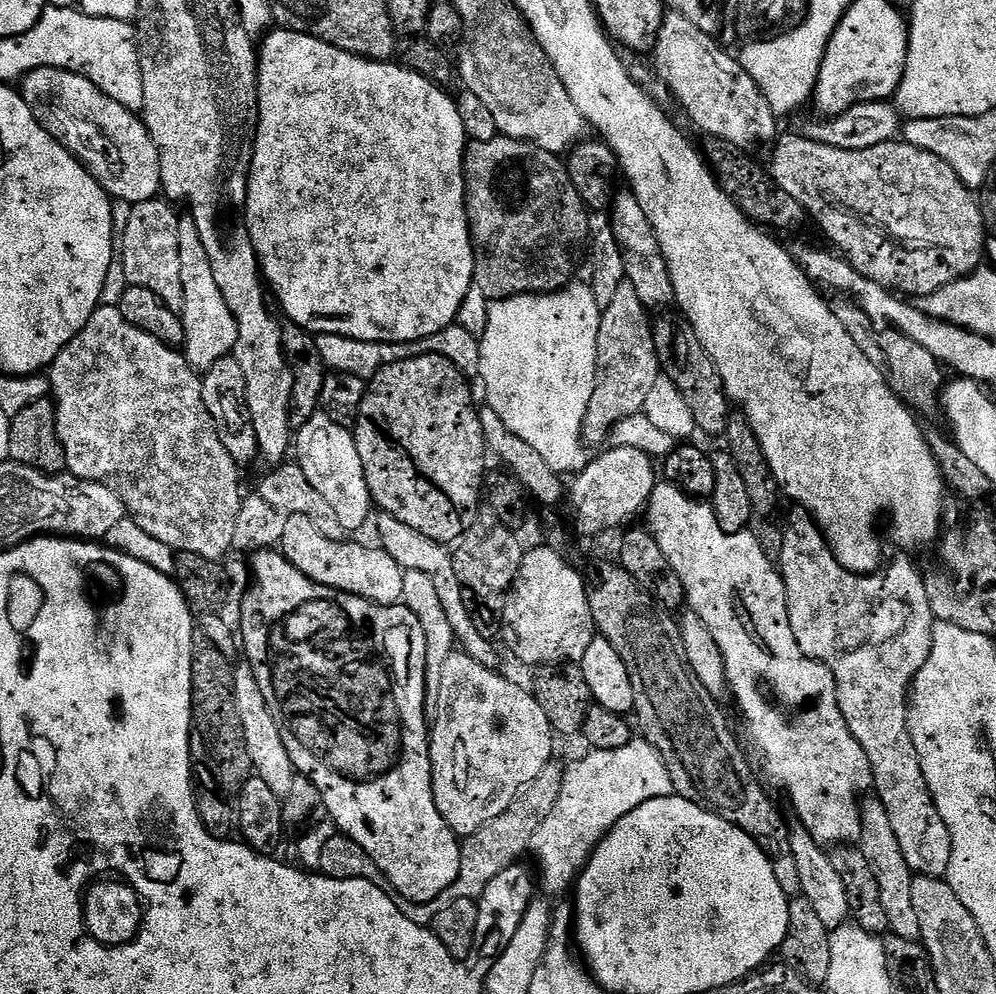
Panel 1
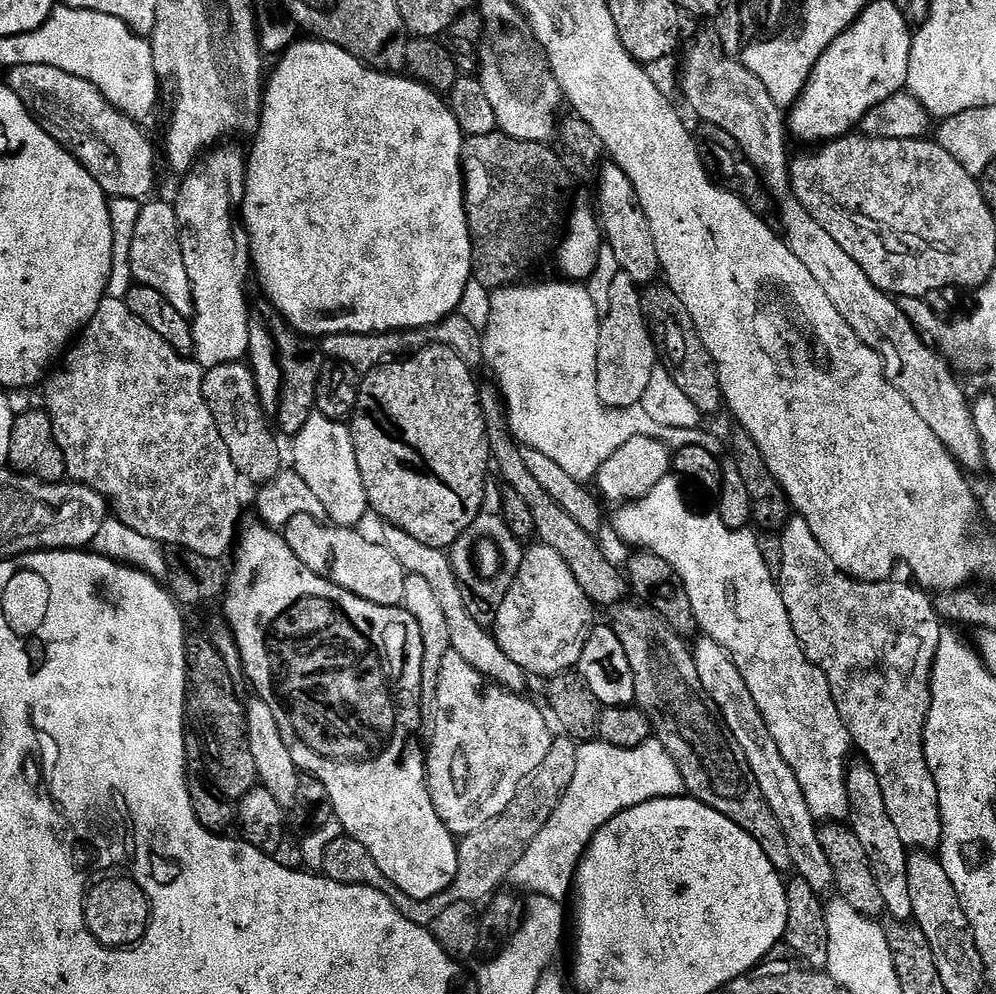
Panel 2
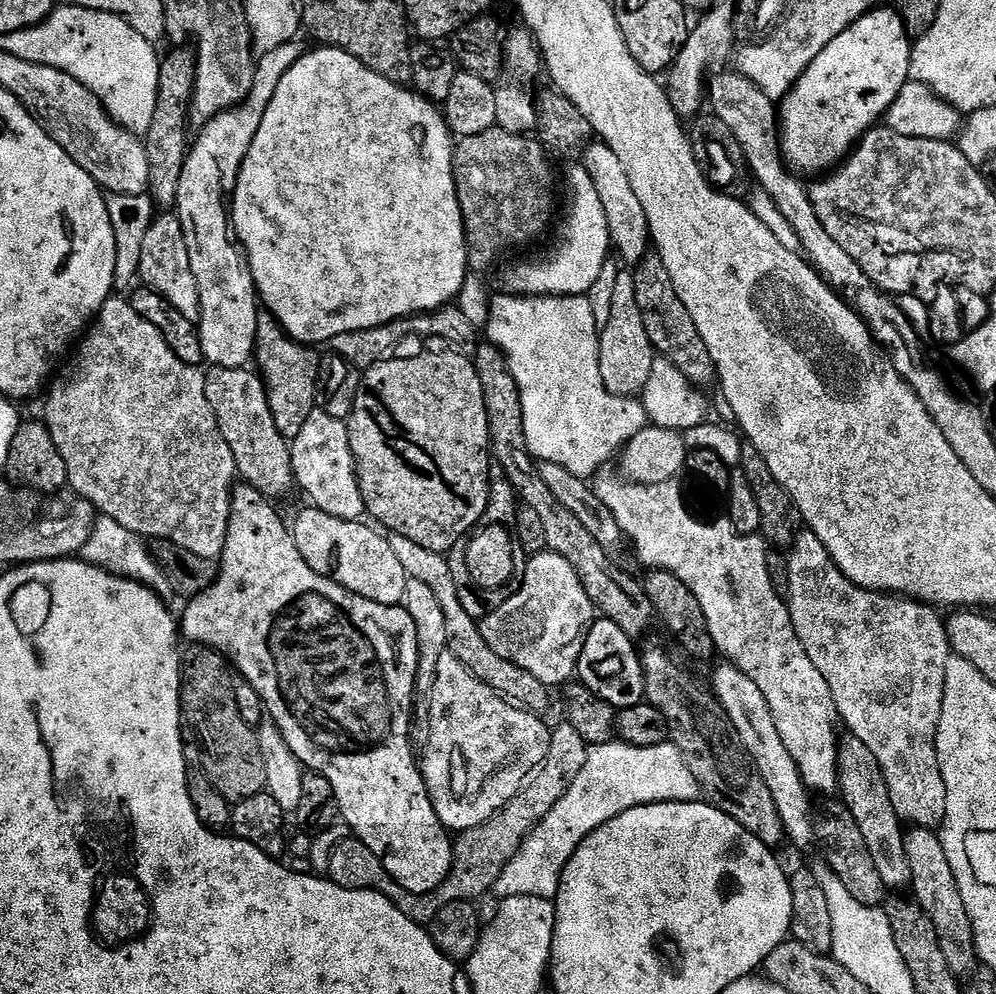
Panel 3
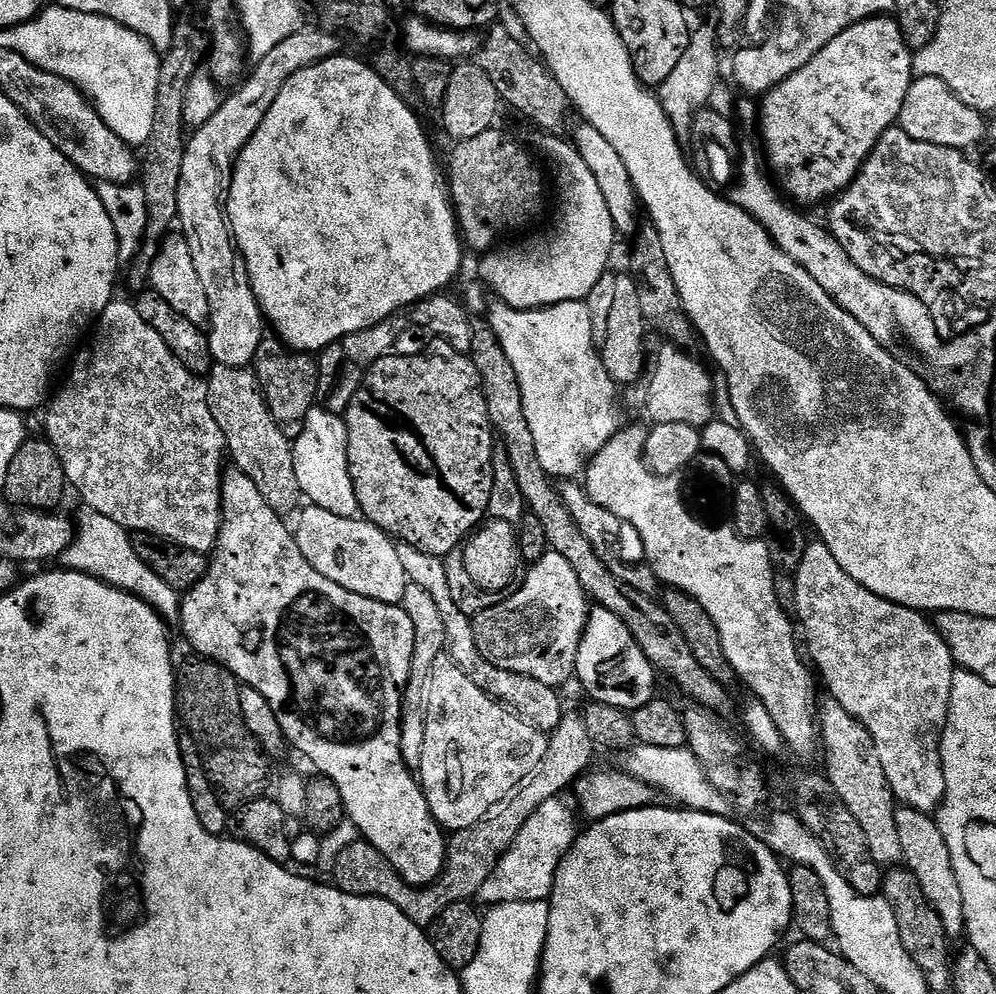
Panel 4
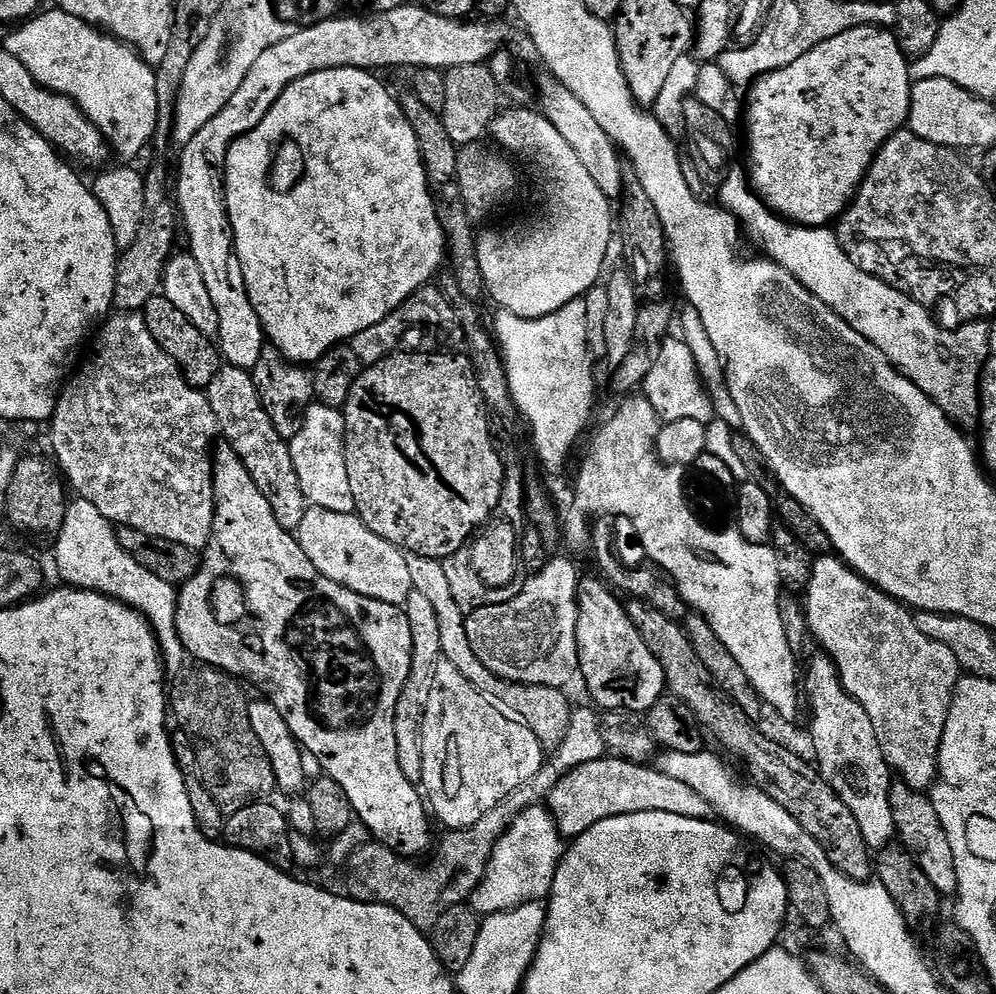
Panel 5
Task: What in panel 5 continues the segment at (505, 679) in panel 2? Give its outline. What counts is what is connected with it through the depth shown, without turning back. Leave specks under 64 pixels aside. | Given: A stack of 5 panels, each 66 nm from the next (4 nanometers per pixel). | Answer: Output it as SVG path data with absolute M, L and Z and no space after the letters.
M408 554L406 566L410 566L410 582L414 591L424 595L434 605L434 611L438 614L438 631L442 637L441 657L452 663L458 674L462 674L462 678L466 678L466 682L470 682L470 686L474 686L474 690L478 690L478 694L482 694L482 698L486 698L486 702L490 702L490 706L494 706L498 714L506 714L506 718L525 724L545 749L555 750L562 738L566 738L566 730L572 717L573 705L568 704L565 693L550 686L511 684L509 680L498 678L498 674L486 670L486 666L478 662L478 654L470 650L470 638L466 638L464 625L466 613L458 606L458 602L454 602L454 593L450 590L443 563L434 558Z

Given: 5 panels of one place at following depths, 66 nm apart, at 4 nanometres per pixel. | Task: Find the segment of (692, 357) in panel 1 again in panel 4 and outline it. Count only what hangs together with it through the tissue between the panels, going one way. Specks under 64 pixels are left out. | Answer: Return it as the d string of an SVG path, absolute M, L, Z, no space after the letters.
M648 222L637 231L632 244L632 269L630 275L633 282L638 286L638 299L642 306L642 314L644 315L644 323L649 329L652 328L660 336L665 336L669 345L675 345L679 349L691 349L692 343L697 343L698 333L692 327L692 321L689 320L687 314L684 313L684 307L680 301L678 294L678 286L674 286L674 274L670 274L670 265L666 262L666 253L662 246L662 234L658 234L658 230L652 223Z

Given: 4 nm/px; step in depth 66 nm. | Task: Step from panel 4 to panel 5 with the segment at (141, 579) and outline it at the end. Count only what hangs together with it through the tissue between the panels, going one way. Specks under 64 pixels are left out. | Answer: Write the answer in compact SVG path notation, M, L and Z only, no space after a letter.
M79 498L69 499L65 521L62 522L60 532L54 536L54 541L56 541L56 568L60 571L60 576L64 579L61 581L65 585L73 588L84 588L87 592L101 592L112 600L121 600L127 608L133 608L152 627L152 633L156 636L156 643L160 646L165 669L169 673L175 674L185 667L186 653L178 638L176 626L177 589L173 585L162 582L162 578L157 578L155 574L150 574L150 570L138 566L138 562L134 562L134 558L130 558L130 554L126 554L126 550L122 550L122 546L118 546L116 528L112 521L104 517L102 510L98 510L98 506L93 506L90 502Z

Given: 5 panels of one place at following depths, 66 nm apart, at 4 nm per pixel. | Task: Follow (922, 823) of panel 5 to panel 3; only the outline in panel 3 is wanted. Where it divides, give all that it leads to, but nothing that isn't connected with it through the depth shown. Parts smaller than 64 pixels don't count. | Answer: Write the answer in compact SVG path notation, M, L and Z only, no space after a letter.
M909 827L904 834L906 842L906 862L910 862L911 895L915 903L934 922L934 931L938 934L938 946L942 946L942 955L946 958L946 966L957 978L967 977L976 971L978 957L974 930L970 922L970 914L966 914L966 906L962 906L962 894L958 894L958 882L954 878L954 870L950 870L950 861L946 858L944 844L939 835L931 828Z

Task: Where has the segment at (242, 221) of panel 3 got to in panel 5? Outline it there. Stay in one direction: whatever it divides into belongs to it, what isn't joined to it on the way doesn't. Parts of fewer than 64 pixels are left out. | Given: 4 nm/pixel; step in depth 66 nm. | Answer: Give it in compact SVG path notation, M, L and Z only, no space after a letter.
M327 68L326 70L318 70L317 72L310 73L306 78L302 78L298 82L286 86L282 98L278 98L278 102L274 102L274 106L270 106L266 118L262 118L262 122L258 122L258 126L254 126L254 130L250 130L246 135L238 137L226 154L226 166L224 167L224 201L228 207L228 221L232 227L232 241L236 244L236 257L242 266L242 278L246 282L246 294L250 298L250 306L254 306L254 314L258 314L260 325L264 327L267 343L271 347L277 348L284 357L294 361L295 364L305 366L315 365L332 348L351 341L352 337L357 336L362 330L367 330L369 326L374 326L374 322L382 322L385 320L387 316L392 315L396 309L405 304L411 296L417 295L423 289L420 288L423 284L430 283L432 275L439 270L440 263L444 264L446 260L444 232L440 228L438 217L436 217L434 193L429 185L428 175L426 174L424 163L420 157L418 138L414 134L410 122L404 117L404 111L400 109L399 99L395 95L392 97L388 93L387 86L376 76L379 75L362 68Z

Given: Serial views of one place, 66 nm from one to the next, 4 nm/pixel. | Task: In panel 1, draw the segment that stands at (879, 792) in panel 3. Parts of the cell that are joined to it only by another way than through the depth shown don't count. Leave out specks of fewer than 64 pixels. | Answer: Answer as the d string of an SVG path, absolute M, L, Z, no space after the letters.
M875 794L869 795L860 806L858 847L862 850L862 854L866 854L866 862L870 862L870 870L874 870L874 879L878 881L882 906L886 909L888 932L893 936L919 940L918 917L912 896L914 873L906 858L902 858L902 846L898 846L898 837L890 827L890 814L886 814L886 806L882 806L879 796Z

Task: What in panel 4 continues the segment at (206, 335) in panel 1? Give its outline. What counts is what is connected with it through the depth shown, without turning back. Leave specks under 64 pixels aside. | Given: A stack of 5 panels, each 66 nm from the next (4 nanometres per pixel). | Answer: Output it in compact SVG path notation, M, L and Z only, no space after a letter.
M301 27L300 32L278 43L270 54L254 64L239 81L238 87L223 97L220 109L205 125L187 137L182 158L182 182L178 186L178 228L190 246L198 278L210 298L210 327L206 335L212 359L222 366L248 368L255 361L258 346L266 335L266 321L254 298L244 259L240 257L226 215L228 187L232 185L232 169L240 151L262 126L262 118L274 106L274 98L298 70L328 60L341 51L339 35L323 27Z

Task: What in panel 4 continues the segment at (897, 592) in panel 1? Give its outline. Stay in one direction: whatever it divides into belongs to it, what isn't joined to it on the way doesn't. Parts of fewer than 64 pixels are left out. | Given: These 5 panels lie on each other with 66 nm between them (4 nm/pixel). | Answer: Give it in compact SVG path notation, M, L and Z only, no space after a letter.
M812 542L809 543L808 549L804 551L802 554L802 562L794 569L794 579L796 581L796 610L794 613L795 619L798 621L798 628L804 631L804 644L808 647L808 656L807 659L811 661L814 665L816 663L815 671L818 673L820 671L819 679L822 681L824 679L824 684L828 687L827 695L831 697L831 699L837 700L839 704L842 706L842 710L846 710L846 714L850 714L854 717L858 722L862 722L862 726L866 726L866 730L870 734L870 738L874 738L874 750L878 750L878 758L882 762L882 770L886 770L886 782L890 782L890 790L892 791L892 795L896 797L897 801L905 808L913 808L914 810L918 810L919 812L927 812L929 814L935 813L937 809L939 809L940 803L944 800L944 795L946 794L946 774L942 770L942 754L940 753L940 743L942 742L942 738L944 737L944 727L946 726L946 722L948 721L948 711L950 710L950 690L954 686L954 674L958 670L958 665L956 660L950 654L950 646L946 646L946 642L944 639L938 634L938 630L936 629L935 623L925 613L918 612L914 608L907 608L905 604L895 604L894 602L890 602L886 598L882 598L878 594L874 594L870 590L866 590L866 586L862 586L858 582L854 582L854 578L850 578L850 574L846 574L846 570L842 570L842 566L838 566L838 562L834 558L834 554L830 554L830 550L824 543L822 542Z

